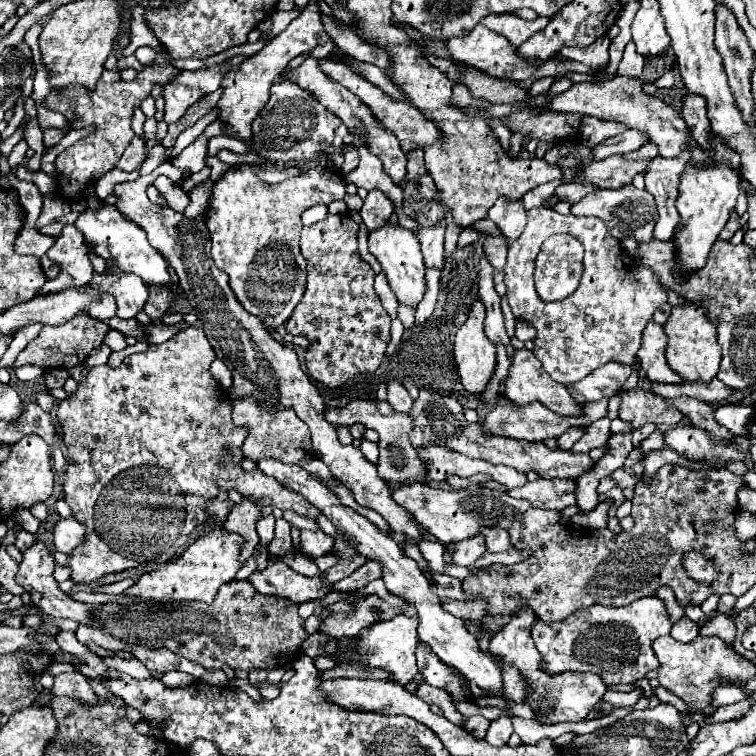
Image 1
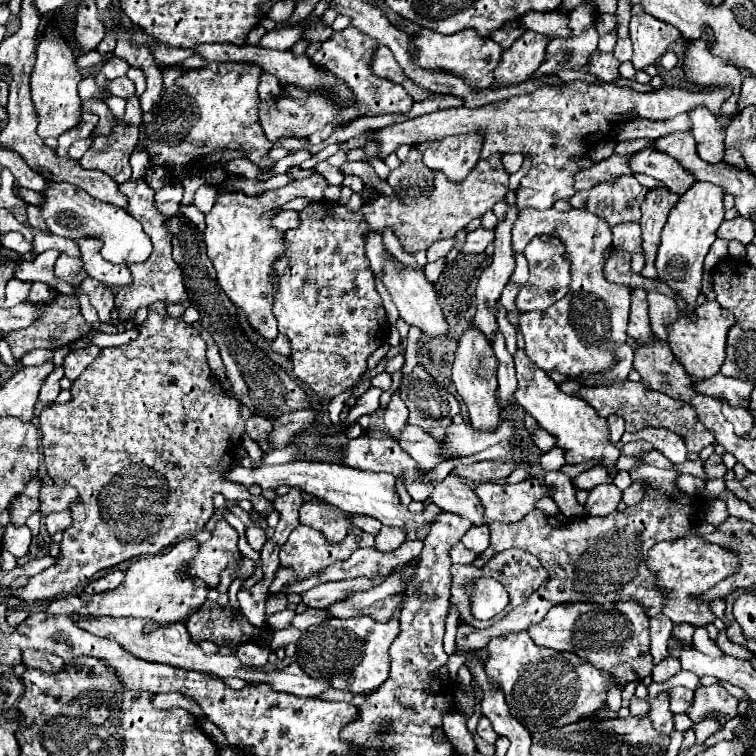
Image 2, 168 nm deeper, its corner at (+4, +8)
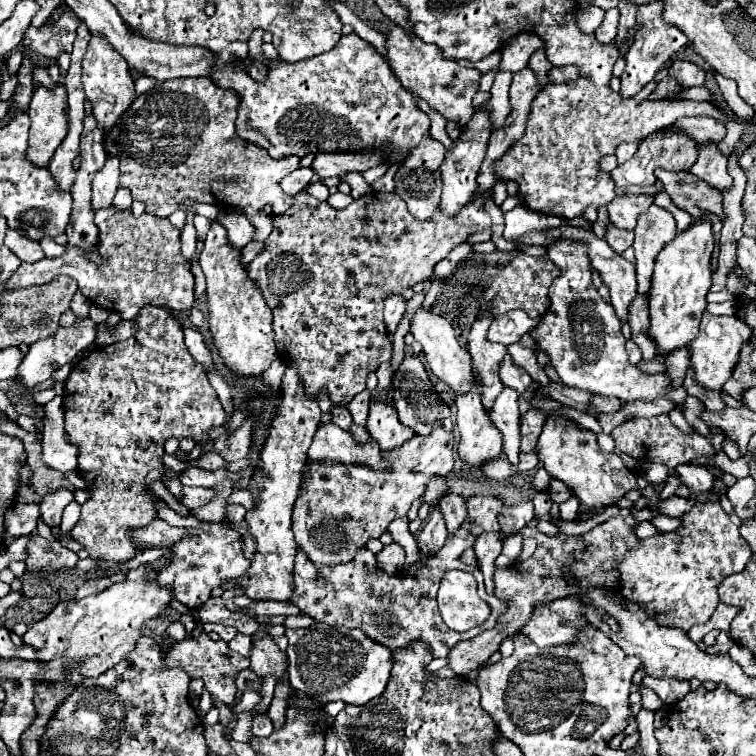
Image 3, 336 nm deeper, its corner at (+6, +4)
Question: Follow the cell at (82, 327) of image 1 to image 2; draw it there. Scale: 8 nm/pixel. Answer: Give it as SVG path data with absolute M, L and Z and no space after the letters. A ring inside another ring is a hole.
M60 294L52 302L44 304L44 318L36 318L36 322L32 322L32 326L28 326L24 330L16 330L16 334L4 334L4 340L8 342L14 358L20 358L22 354L26 354L34 348L54 350L58 346L68 346L68 344L72 344L74 340L82 338L88 332L90 332L90 324L84 320L84 316L78 308L76 296Z

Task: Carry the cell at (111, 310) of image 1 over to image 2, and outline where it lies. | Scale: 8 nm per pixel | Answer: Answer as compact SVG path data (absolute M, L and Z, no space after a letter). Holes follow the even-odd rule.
M46 250L46 252L42 252L40 256L36 256L34 260L18 260L16 264L16 272L14 272L14 278L18 278L18 280L28 280L28 282L36 282L36 280L40 280L40 282L50 282L50 280L54 280L56 276L54 276L54 270L52 270L52 266L54 266L54 262L50 260L50 258L58 258L58 250Z

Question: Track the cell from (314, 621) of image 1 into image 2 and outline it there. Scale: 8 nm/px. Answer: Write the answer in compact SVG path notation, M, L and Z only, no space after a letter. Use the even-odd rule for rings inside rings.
M290 609L277 612L267 619L267 623L274 631L281 630L291 626L290 622L296 615L296 612Z

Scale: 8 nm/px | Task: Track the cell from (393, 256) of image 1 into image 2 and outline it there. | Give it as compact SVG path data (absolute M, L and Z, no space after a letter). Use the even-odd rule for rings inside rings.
M386 262L384 264L384 278L382 278L384 286L388 288L394 304L398 306L400 318L410 324L416 326L420 332L424 332L430 338L446 338L448 336L448 324L446 324L446 316L442 314L442 308L438 304L434 286L424 278L424 272L420 268L412 270L400 262Z

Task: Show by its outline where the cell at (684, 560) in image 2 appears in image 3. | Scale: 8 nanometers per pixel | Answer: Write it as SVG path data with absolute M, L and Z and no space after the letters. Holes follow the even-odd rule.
M708 502L686 512L678 530L642 540L638 550L626 554L618 570L624 598L642 604L646 614L662 626L690 630L710 620L720 602L718 586L726 576L742 572L750 558L752 550L738 534L738 526L728 520L718 502Z

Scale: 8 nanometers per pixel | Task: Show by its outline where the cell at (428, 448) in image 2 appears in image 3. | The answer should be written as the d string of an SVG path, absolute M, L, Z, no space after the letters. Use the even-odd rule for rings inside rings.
M386 402L370 404L370 416L366 428L374 438L378 438L382 450L400 448L404 442L408 442L414 436L410 428L400 424L396 410L392 406L386 406Z

